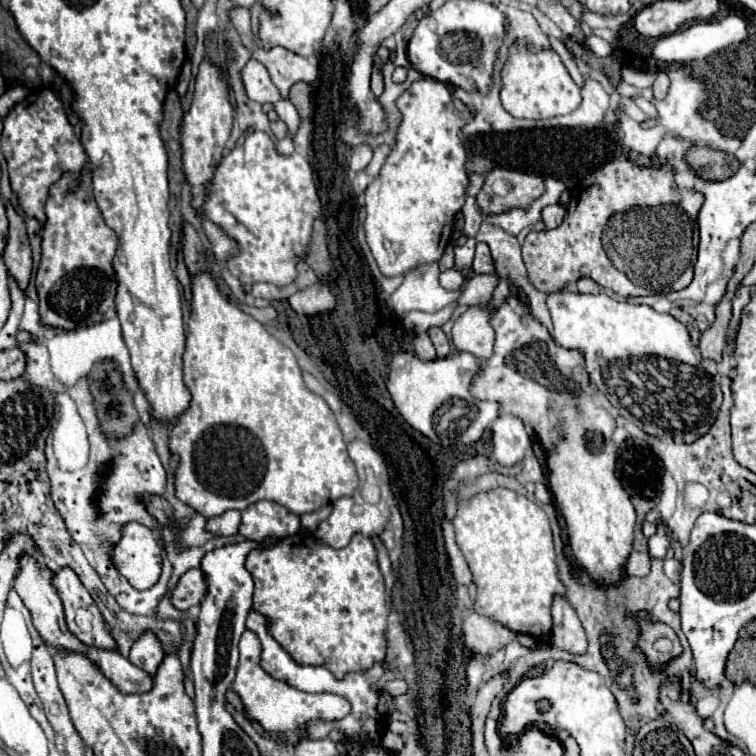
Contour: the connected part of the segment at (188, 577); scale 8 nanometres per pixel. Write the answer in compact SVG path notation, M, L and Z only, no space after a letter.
M189 569L181 579L177 589L173 591L173 605L177 609L187 611L189 607L195 607L201 603L201 599L205 599L205 573L201 569Z

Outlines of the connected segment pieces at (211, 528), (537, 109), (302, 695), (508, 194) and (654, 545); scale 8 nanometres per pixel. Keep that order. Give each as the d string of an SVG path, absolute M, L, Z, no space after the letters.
M227 511L219 517L213 517L207 521L207 531L217 535L217 537L229 537L239 533L239 523L241 523L241 513L239 511Z
M517 41L509 47L501 71L501 105L517 119L549 119L575 111L581 105L581 91L567 73L557 51L531 51L529 45Z
M251 631L243 633L243 637L239 641L239 653L241 653L241 659L239 659L233 691L239 693L245 709L247 709L247 717L259 721L265 727L265 731L269 731L271 735L281 733L289 741L297 741L297 739L305 737L301 733L303 723L307 723L311 719L341 719L341 717L349 715L351 703L341 695L335 695L335 693L315 693L315 695L305 693L305 691L299 691L299 689L267 675L259 665L261 643L259 643L255 633L251 633Z
M493 169L483 189L477 195L481 213L495 215L511 209L527 209L545 193L545 183L539 175L527 175L509 169Z
M661 523L661 525L657 525L657 533L647 539L647 543L649 543L649 553L651 553L653 557L657 557L657 559L663 559L665 553L667 553L667 549L669 549L667 533L669 533L667 525Z

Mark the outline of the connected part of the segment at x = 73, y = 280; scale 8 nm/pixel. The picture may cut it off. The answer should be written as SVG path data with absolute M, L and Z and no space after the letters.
M89 169L83 171L81 189L69 193L71 175L63 175L53 187L45 205L47 223L41 235L41 267L37 273L39 313L45 325L75 329L101 323L115 317L115 291L117 279L113 271L113 255L117 247L117 235L109 229L101 217L101 211L93 199Z

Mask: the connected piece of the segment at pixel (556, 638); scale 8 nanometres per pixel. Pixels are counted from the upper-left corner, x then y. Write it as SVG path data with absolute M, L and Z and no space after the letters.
M557 597L553 601L551 613L553 613L551 643L567 653L575 653L575 655L587 653L585 631L581 627L581 621L575 609L569 605L569 601L565 597Z

